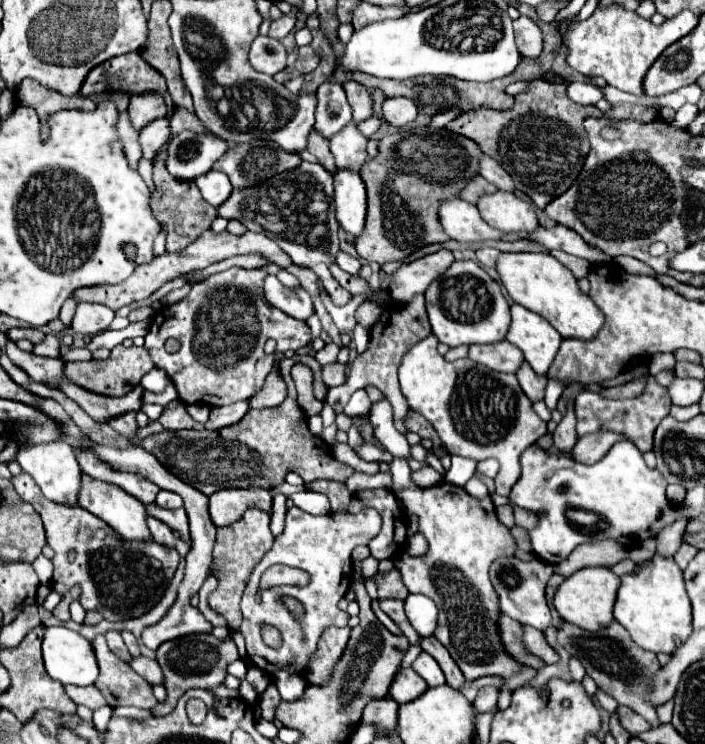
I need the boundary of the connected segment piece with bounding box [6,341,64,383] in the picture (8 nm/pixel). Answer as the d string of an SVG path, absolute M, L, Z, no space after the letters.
M14 341L6 343L6 355L14 365L18 365L22 371L26 371L34 381L46 381L56 383L60 379L60 371L64 371L62 359L48 359L48 357L36 357L32 353L26 353L16 347Z

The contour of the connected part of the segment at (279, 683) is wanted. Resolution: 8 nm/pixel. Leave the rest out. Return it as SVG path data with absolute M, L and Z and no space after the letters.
M278 671L276 675L272 675L272 683L276 685L276 689L280 691L280 697L284 701L292 701L292 699L300 699L306 681L300 675L292 675L288 671Z

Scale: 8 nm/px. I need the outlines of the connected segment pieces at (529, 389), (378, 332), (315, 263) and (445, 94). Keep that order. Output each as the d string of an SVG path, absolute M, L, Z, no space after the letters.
M524 361L522 367L516 371L516 377L518 377L518 383L520 383L522 391L526 393L526 397L532 403L544 399L544 389L546 389L546 381L548 381L544 375L536 375L532 371L532 367Z
M416 295L410 303L406 305L400 305L396 307L394 311L392 309L384 309L382 315L378 317L378 321L374 323L374 327L370 329L370 343L366 347L366 351L362 355L358 355L354 359L354 363L350 365L352 367L352 373L346 381L346 385L340 385L340 387L332 387L328 389L328 395L326 395L326 403L336 411L336 413L342 413L344 405L348 403L350 395L358 389L366 389L368 385L374 385L378 387L384 397L392 403L394 407L394 423L398 427L402 427L402 433L404 433L404 415L406 411L410 409L402 391L400 391L400 385L398 385L398 379L396 379L396 371L398 371L398 365L400 365L400 359L404 355L404 351L408 351L408 347L412 347L414 343L418 343L420 339L428 337L432 331L430 331L430 323L428 323L428 315L426 315L426 307L424 307L424 295Z
M302 161L296 169L278 173L268 181L254 187L232 189L230 197L218 207L218 217L236 219L246 225L248 231L262 233L272 239L282 251L290 255L296 265L310 267L322 281L324 289L330 293L336 305L346 305L350 293L340 287L340 283L330 273L330 263L334 263L338 245L338 221L334 215L334 195L332 195L332 173L318 163Z
M522 59L518 69L504 77L504 79L494 79L488 83L476 83L476 81L462 81L456 77L436 77L436 75L420 75L414 79L406 79L406 81L394 81L394 79L372 79L370 75L352 75L352 79L360 85L364 85L368 91L372 89L380 89L386 97L408 97L416 103L416 107L428 115L436 115L442 111L450 111L450 109L462 109L462 111L470 111L470 109L480 109L480 107L490 107L490 109L510 109L514 103L514 97L504 93L504 87L510 85L516 79L538 79L540 73L540 63L536 59Z

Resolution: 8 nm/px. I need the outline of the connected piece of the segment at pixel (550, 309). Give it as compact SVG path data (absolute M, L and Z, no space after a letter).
M500 253L496 257L496 271L512 301L542 315L562 337L594 339L596 331L602 327L602 311L578 289L572 271L550 253Z

